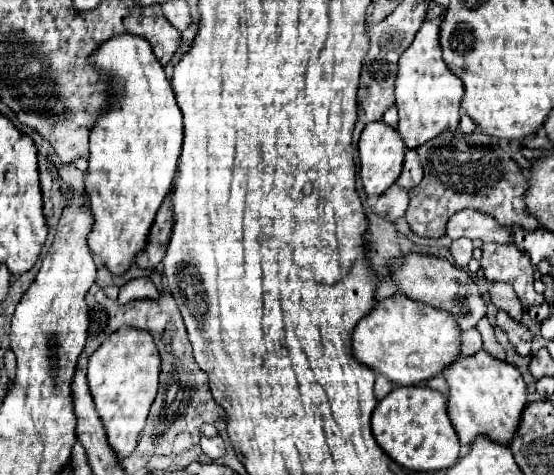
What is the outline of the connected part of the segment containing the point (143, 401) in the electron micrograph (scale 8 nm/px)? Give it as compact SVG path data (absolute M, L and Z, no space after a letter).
M121 327L117 329L91 357L89 357L89 367L87 367L87 381L89 381L89 391L95 401L97 413L101 417L101 423L107 433L107 443L115 451L117 459L123 459L133 453L137 447L137 437L143 431L149 407L157 395L159 387L159 353L153 343L153 337L149 331L133 329L133 327Z

